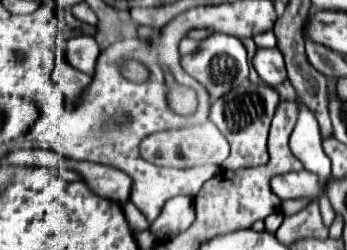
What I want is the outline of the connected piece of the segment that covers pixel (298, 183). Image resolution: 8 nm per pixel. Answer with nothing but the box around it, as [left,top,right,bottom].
[271,171,321,201]

